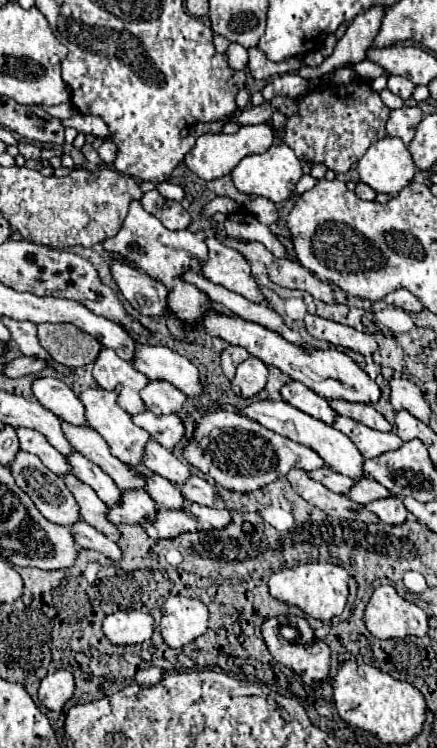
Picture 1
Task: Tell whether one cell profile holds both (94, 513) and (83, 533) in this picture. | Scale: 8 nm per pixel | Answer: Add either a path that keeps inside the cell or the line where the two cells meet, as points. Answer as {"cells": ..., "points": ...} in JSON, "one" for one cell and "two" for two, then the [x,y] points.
{"cells":"two","points":[[80,519],[102,532],[102,534],[109,536],[112,540],[117,541]]}

